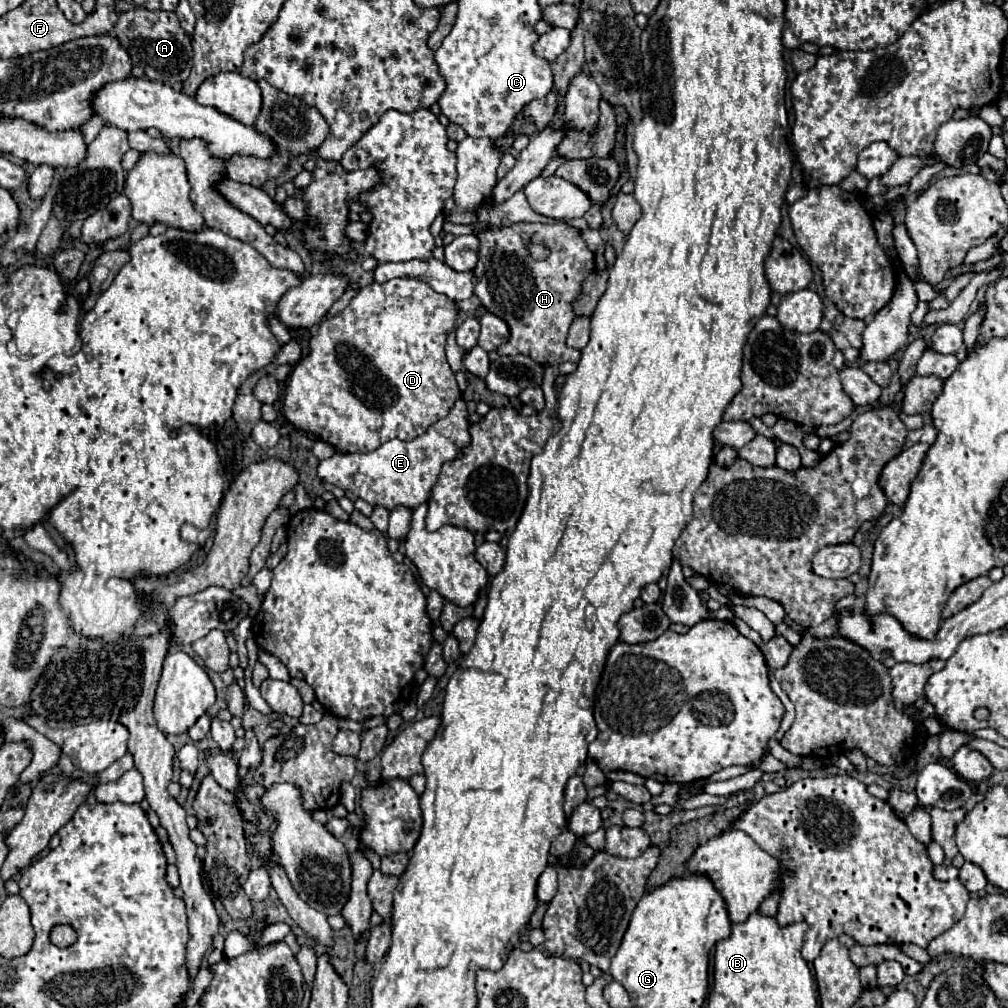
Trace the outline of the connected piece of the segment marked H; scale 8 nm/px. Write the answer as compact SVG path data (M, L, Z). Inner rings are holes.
M519 223L519 225L503 225L503 227L485 227L475 233L479 239L479 261L473 269L473 293L485 305L485 309L509 325L509 341L503 343L497 353L499 355L527 355L541 365L559 365L563 361L579 361L581 353L577 349L569 349L565 345L567 331L575 319L571 311L571 301L581 293L581 281L595 269L593 253L579 235L579 229L567 223ZM529 245L545 245L549 249L549 257L537 261L529 255Z

